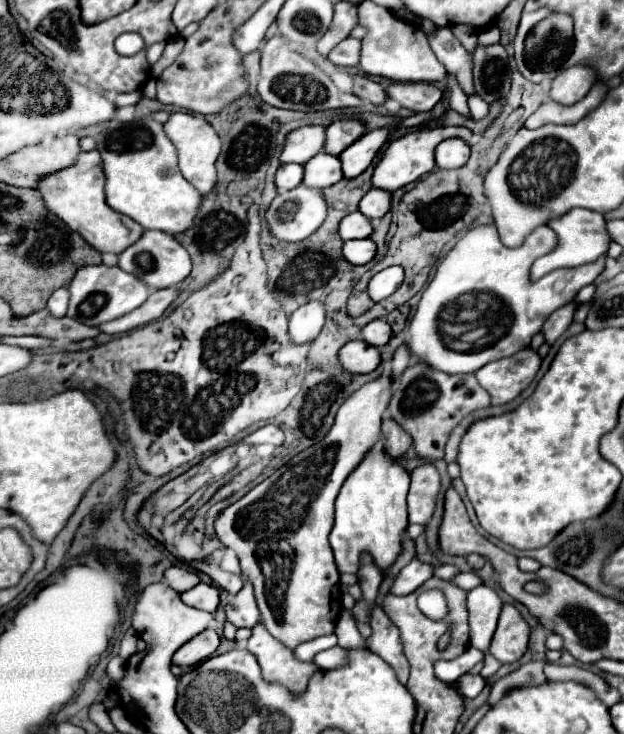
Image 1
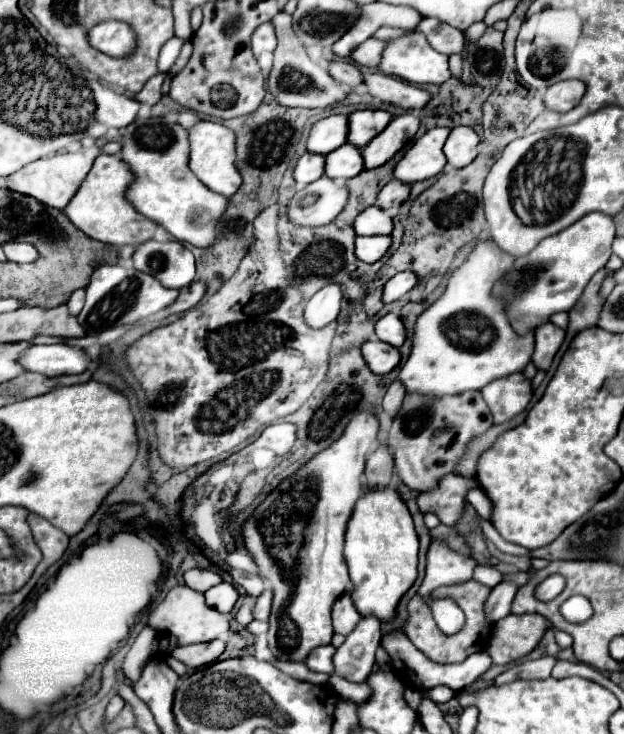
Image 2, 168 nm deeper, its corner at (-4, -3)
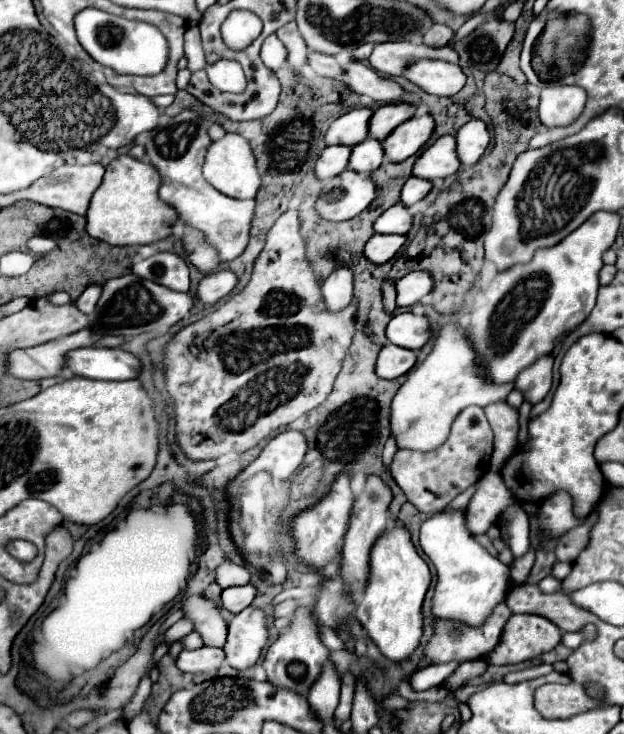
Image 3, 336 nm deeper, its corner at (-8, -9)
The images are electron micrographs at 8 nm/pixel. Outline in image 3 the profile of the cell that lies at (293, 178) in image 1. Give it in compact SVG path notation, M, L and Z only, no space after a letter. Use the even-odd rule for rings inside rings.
M335 144L335 146L327 146L323 150L323 154L319 156L317 164L315 164L315 174L319 176L319 180L329 180L333 176L337 176L339 172L343 172L349 164L349 156L351 156L351 146L345 144Z

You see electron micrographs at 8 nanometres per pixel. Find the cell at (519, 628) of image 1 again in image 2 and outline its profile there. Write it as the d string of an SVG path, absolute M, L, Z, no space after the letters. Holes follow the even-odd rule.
M509 614L493 626L487 642L493 664L511 664L527 656L547 628L549 622L539 614Z

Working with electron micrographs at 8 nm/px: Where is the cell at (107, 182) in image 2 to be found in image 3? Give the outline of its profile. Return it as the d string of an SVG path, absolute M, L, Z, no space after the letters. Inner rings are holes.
M129 154L115 158L107 166L103 184L97 188L87 210L87 232L113 246L141 246L167 238L179 216L173 206L159 198L159 184L161 176L155 172L155 166Z

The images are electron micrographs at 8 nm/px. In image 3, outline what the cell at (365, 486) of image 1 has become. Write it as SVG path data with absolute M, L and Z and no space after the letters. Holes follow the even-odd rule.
M403 526L391 528L383 534L371 550L371 576L355 618L365 628L369 640L377 644L381 654L391 662L405 662L411 658L423 634L423 600L431 584L431 574L425 560L411 544L409 532Z

